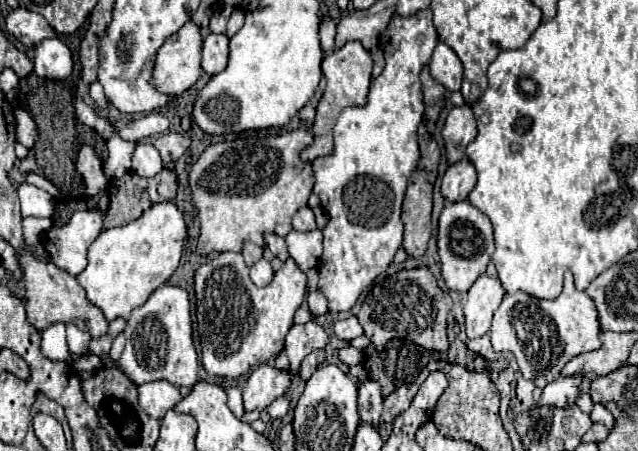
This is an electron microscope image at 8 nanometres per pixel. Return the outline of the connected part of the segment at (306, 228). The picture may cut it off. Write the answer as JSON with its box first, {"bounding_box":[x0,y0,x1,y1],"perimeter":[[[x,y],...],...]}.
{"bounding_box":[293,208,317,232],"perimeter":[[[301,208],[301,210],[293,216],[293,228],[295,228],[297,232],[311,232],[311,230],[317,230],[311,208]]]}

